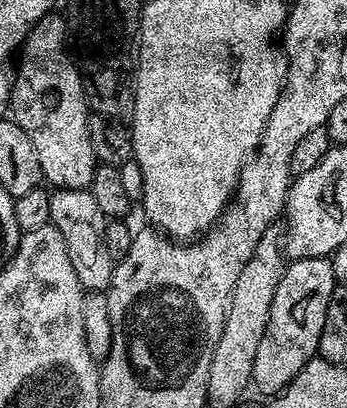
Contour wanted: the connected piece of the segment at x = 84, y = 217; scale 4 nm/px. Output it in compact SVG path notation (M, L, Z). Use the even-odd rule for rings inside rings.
M56 189L49 200L51 225L65 236L65 248L69 248L69 260L73 260L73 272L77 272L77 280L84 291L103 292L111 284L115 271L116 259L109 256L109 248L105 248L105 228L108 219L104 218L101 208L97 208L97 200L93 200L90 189L60 190Z

